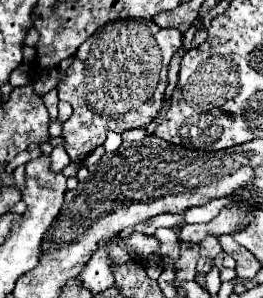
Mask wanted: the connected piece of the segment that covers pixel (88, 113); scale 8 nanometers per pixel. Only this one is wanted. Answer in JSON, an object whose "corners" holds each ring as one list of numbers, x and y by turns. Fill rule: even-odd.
{"corners":[[128,18,104,24,78,48,72,66,66,70,66,78,58,84,60,100,68,102,74,108,72,116,62,124,62,136,66,138,66,152,72,162,84,160,96,146,104,144,106,132,114,130,122,134,124,130,144,128,156,116,156,112,164,102,170,60,180,50,180,46,182,46,180,30,176,28,164,30,150,20]]}

